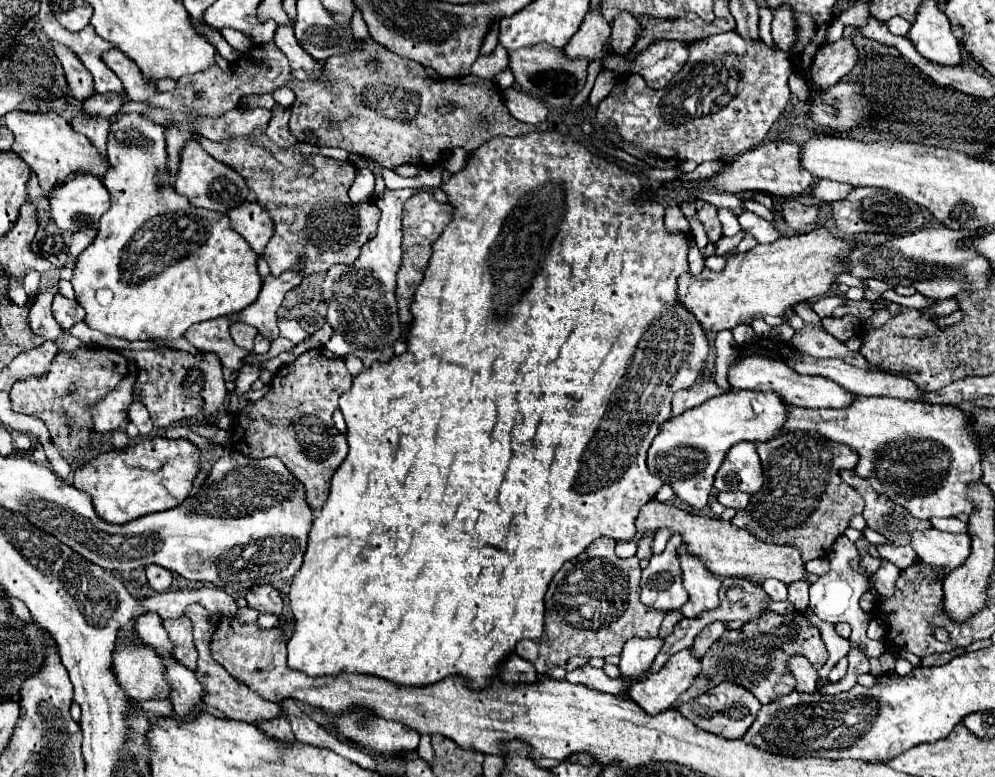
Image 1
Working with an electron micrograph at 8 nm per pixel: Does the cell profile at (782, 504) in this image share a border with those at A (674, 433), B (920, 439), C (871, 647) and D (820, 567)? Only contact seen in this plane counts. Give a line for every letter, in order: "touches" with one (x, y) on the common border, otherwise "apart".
A: touches (763, 441)
B: touches (827, 438)
C: touches (833, 544)
D: touches (815, 559)

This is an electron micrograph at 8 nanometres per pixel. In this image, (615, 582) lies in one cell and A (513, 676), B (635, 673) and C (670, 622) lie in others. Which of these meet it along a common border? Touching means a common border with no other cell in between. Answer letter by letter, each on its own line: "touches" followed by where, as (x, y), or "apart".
A: touches (529, 662)
B: touches (636, 637)
C: touches (661, 623)

